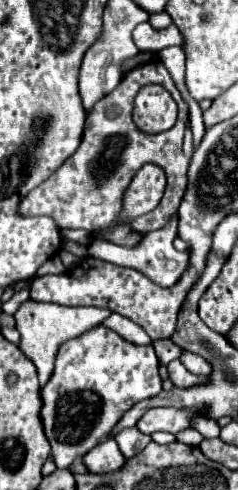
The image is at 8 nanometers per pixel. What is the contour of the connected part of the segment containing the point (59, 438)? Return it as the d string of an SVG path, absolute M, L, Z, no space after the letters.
M96 325L84 335L62 343L56 353L54 373L50 381L42 387L42 411L40 421L44 425L46 439L52 447L52 459L56 467L68 469L76 459L90 451L94 445L105 440L118 419L138 401L156 397L162 391L162 379L158 375L158 357L152 345L134 345L122 337L118 337L112 329Z

